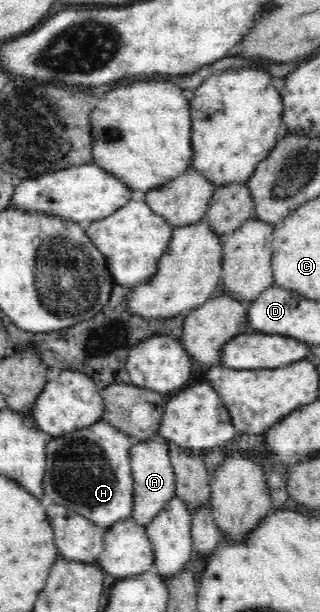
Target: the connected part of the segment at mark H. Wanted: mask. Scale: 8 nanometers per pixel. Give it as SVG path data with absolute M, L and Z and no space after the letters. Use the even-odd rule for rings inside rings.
M104 419L88 428L52 437L46 445L46 470L42 488L45 499L63 505L92 521L102 530L132 515L134 481L130 466L131 436Z

